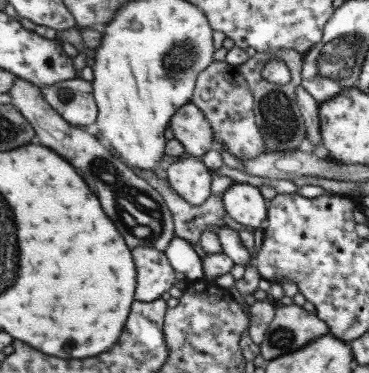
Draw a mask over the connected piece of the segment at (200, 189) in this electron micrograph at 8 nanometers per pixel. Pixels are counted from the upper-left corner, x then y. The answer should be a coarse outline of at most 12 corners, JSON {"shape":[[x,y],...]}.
{"shape":[[199,158],[165,169],[172,189],[201,206],[212,195],[212,173]]}

